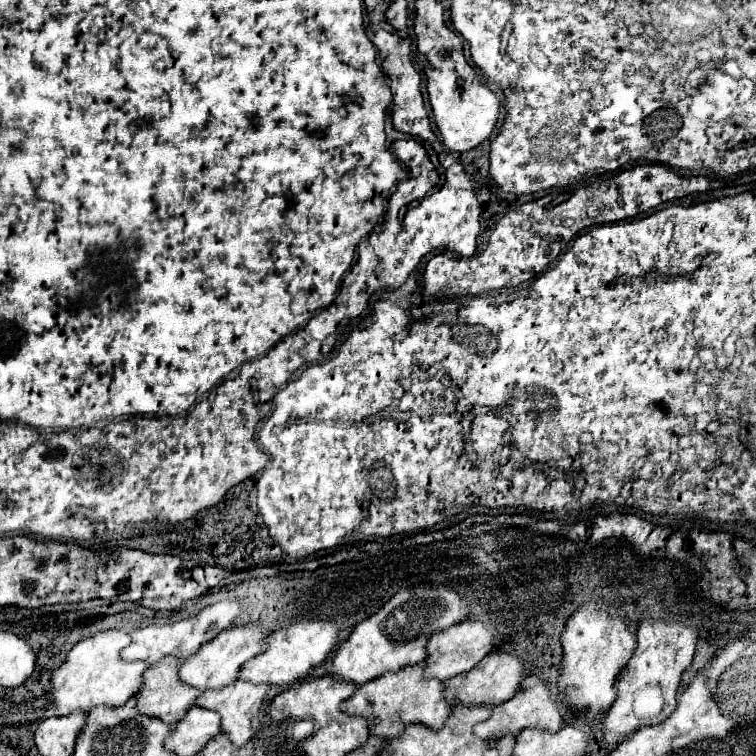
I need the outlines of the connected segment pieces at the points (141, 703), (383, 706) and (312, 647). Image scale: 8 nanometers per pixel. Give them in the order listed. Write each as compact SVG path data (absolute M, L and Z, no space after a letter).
M174 655L164 657L164 661L160 661L160 665L152 665L146 673L144 673L144 685L140 687L140 691L136 693L138 697L138 709L144 715L154 715L160 717L166 723L178 723L184 719L184 715L188 713L188 709L194 705L196 697L202 693L198 687L186 685L184 681L180 681L178 671L180 671L182 661Z
M424 663L406 665L400 671L386 671L376 681L368 681L360 685L354 697L344 701L342 709L346 713L360 713L368 717L368 727L372 733L380 733L388 739L404 735L408 725L426 725L434 731L442 729L454 709L454 701L448 701L444 691L446 685L440 679L426 679L424 677Z
M330 619L292 623L284 629L270 633L268 649L260 657L254 657L252 661L248 661L248 665L244 665L240 679L252 683L272 683L272 685L294 683L306 677L312 669L320 667L336 647L336 643L338 643L338 625Z

